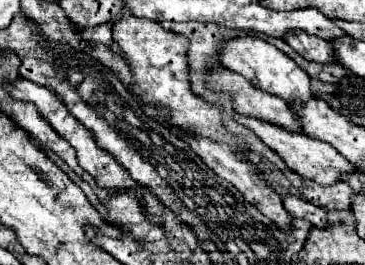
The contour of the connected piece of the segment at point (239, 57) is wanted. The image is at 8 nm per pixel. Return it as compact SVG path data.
M235 36L227 42L223 42L219 52L221 52L221 62L225 64L225 68L249 78L249 82L253 82L253 86L257 86L269 94L277 94L279 98L285 98L285 102L295 102L295 100L305 102L305 100L313 98L313 92L309 88L309 76L289 56L285 56L281 50L277 50L273 44L265 42L263 38Z

